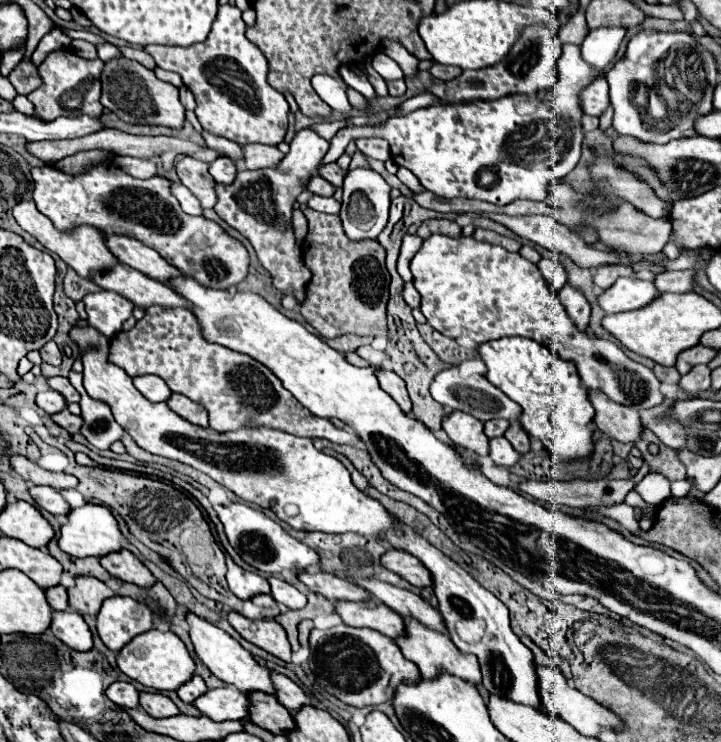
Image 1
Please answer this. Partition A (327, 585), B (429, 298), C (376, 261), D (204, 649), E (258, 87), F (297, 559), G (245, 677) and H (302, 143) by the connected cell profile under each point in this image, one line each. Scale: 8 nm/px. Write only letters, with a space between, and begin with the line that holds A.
A
B
C
D G
E
F
H

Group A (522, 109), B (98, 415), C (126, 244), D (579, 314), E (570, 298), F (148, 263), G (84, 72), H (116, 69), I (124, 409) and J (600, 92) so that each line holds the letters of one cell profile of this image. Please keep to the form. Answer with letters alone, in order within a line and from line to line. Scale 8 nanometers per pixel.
A
B
C F
D E
G
H
I
J

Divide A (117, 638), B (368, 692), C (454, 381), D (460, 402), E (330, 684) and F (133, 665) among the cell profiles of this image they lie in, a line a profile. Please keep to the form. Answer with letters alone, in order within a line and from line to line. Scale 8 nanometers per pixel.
A
B E
C D
F

